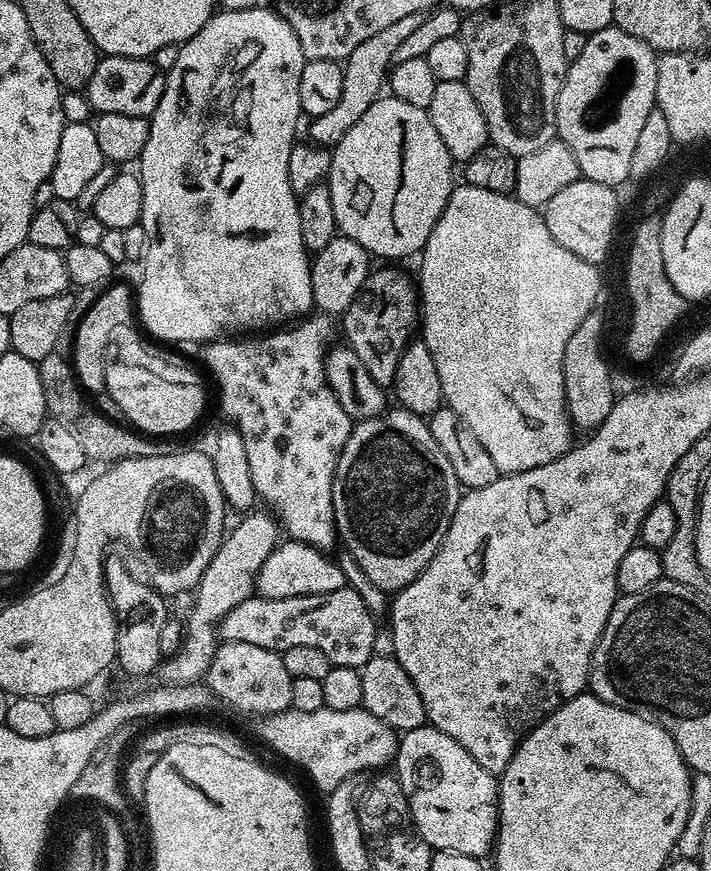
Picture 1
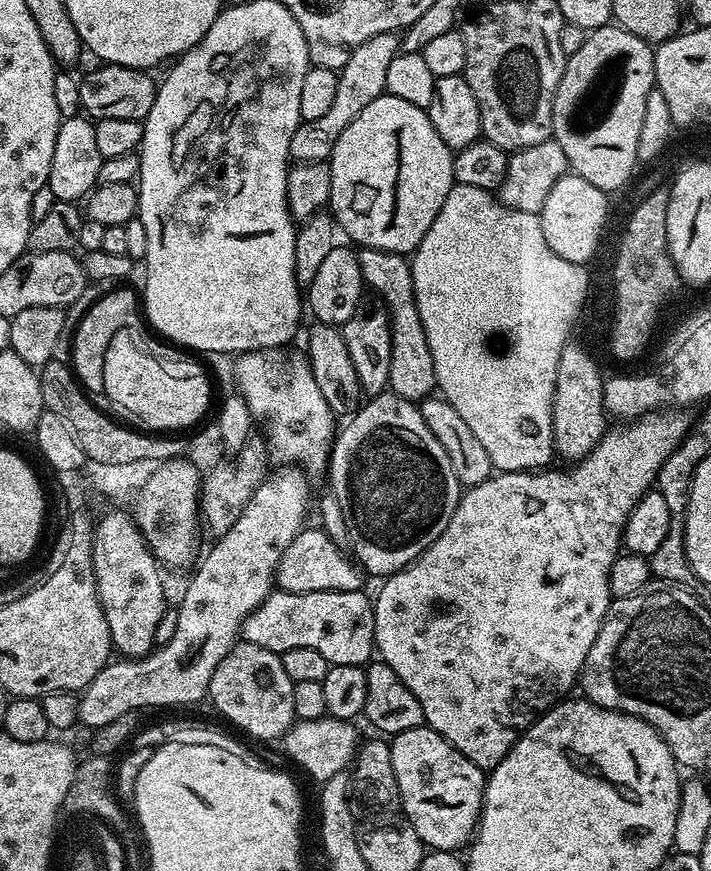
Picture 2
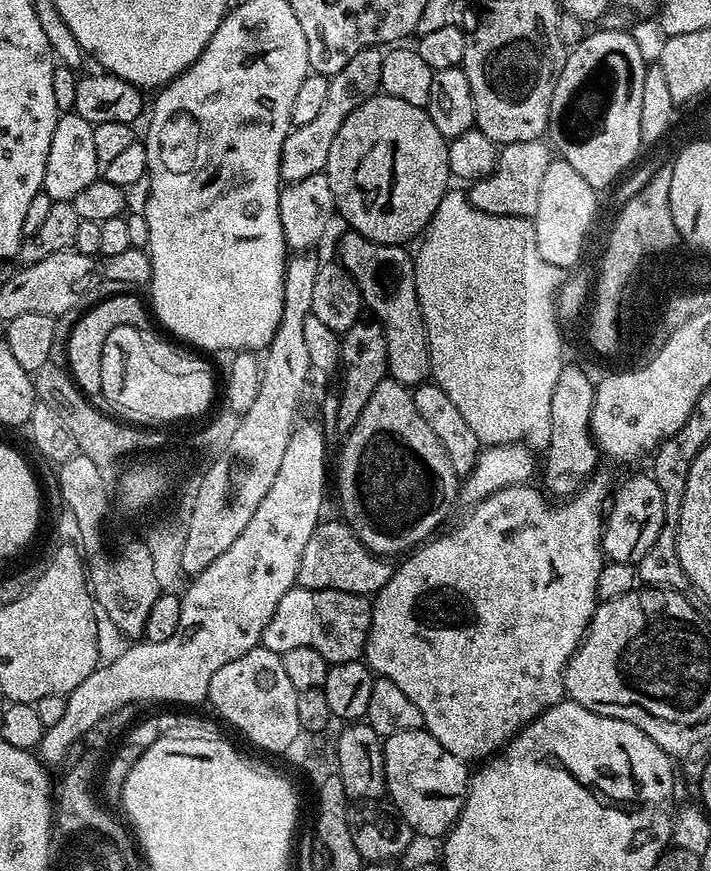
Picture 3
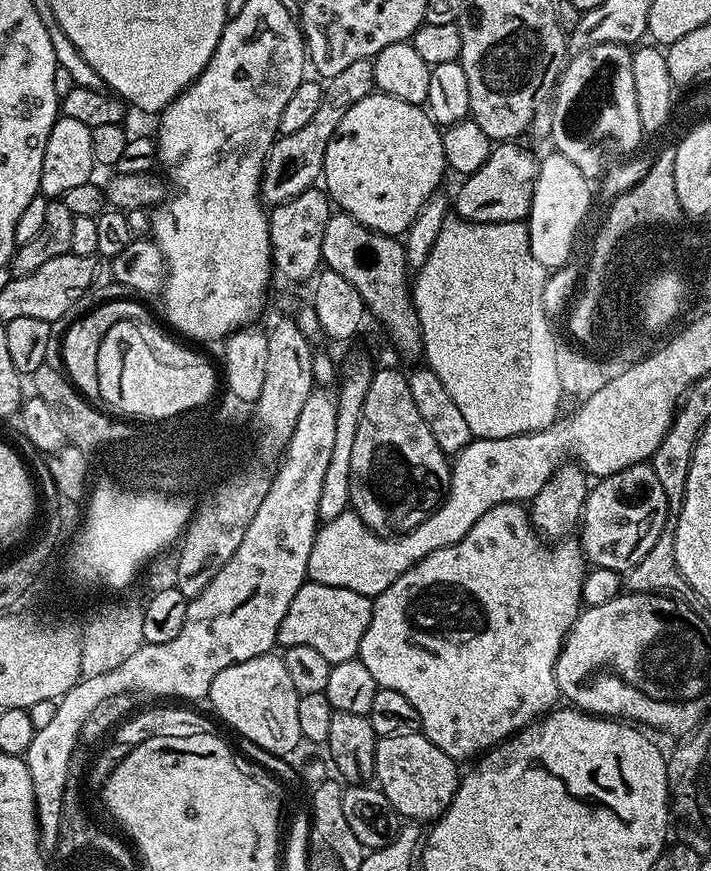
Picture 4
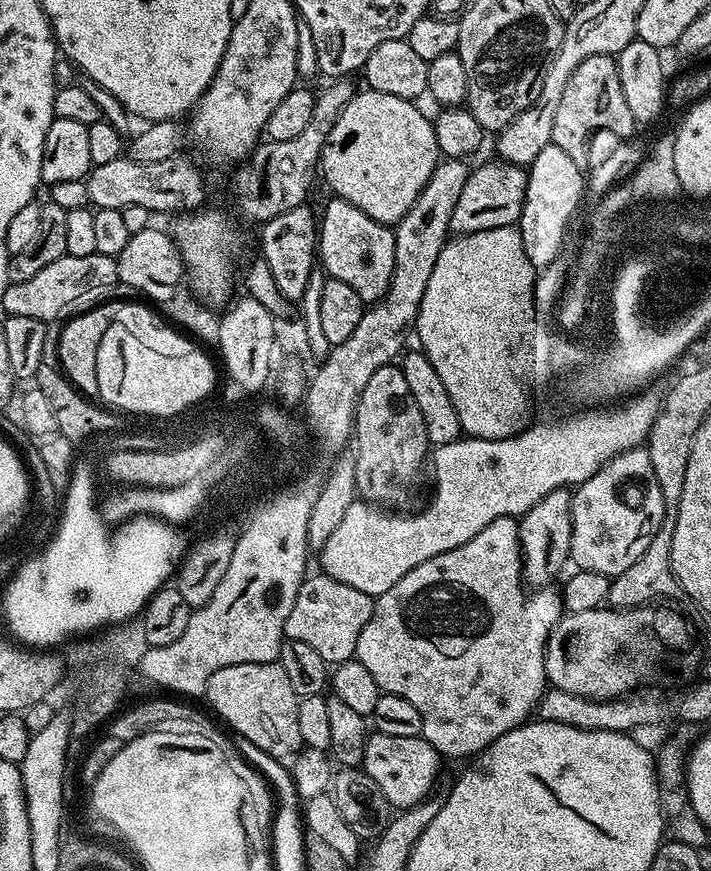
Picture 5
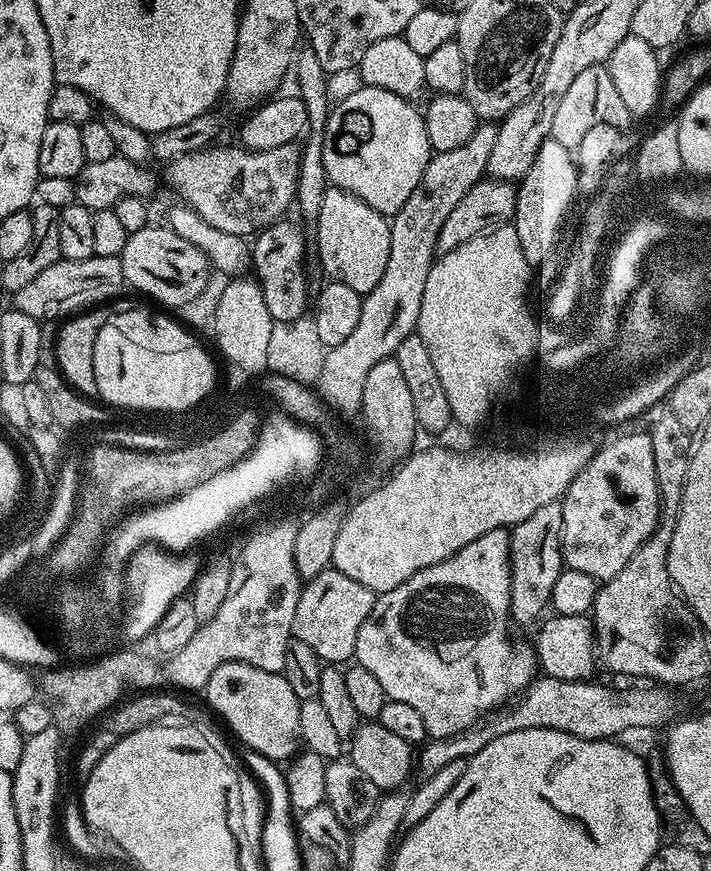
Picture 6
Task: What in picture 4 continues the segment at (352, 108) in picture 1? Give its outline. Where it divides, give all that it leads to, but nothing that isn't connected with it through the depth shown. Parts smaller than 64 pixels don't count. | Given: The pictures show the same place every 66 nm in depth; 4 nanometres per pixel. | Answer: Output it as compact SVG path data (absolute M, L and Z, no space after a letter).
M359 60L346 66L346 70L330 77L323 89L322 102L318 102L318 114L310 118L310 123L302 126L302 130L294 130L294 134L277 135L272 141L272 148L264 157L264 176L260 180L260 194L265 205L275 206L286 202L313 187L321 179L326 146L330 146L330 138L334 138L338 122L342 122L346 110L350 110L354 102L362 102L362 98L371 96L374 91L371 60Z

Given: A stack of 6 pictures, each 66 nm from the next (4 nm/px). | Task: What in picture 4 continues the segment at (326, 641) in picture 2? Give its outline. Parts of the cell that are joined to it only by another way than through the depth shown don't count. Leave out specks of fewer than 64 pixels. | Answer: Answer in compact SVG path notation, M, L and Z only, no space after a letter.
M305 582L294 594L282 626L278 626L277 645L281 649L290 646L310 646L322 654L329 664L357 659L362 646L362 634L370 626L373 597L358 594L358 590L346 590L342 586L322 586Z

